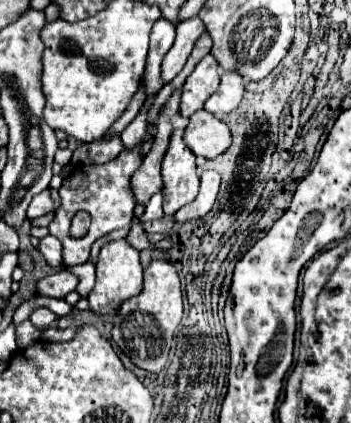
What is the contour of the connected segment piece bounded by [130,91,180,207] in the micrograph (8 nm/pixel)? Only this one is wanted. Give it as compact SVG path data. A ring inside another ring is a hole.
M174 91L170 101L164 105L160 117L158 117L158 127L156 127L156 135L154 135L154 143L152 149L148 151L148 155L144 157L140 169L132 175L130 185L136 197L138 205L148 205L150 197L158 191L162 191L162 177L160 177L160 163L162 157L166 153L168 147L168 139L172 133L172 115L178 111L178 103L180 103L180 91Z

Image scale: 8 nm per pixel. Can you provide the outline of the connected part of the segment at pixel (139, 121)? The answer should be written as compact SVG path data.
M156 95L146 97L146 101L144 101L142 109L138 111L138 115L134 117L134 121L122 131L122 143L124 143L124 147L134 147L136 143L140 143L146 137L146 125L148 125L146 119L148 119L148 113L150 113L150 109L154 105L154 99L156 99Z

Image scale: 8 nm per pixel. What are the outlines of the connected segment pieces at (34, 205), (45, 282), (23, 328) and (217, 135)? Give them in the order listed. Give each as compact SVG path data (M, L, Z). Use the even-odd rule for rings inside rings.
M42 191L42 193L34 195L34 199L32 199L32 203L28 207L28 219L32 221L32 219L36 219L36 217L40 217L52 209L54 209L54 203L52 203L48 191Z
M64 269L64 271L58 271L54 275L38 279L36 287L34 287L34 293L54 297L54 299L64 299L70 291L76 289L76 285L78 285L78 277Z
M20 323L20 325L16 327L16 339L18 339L18 347L24 349L24 347L28 347L30 343L38 341L38 339L40 339L40 333L34 329L32 323Z
M196 111L184 131L184 143L194 155L214 159L230 147L230 129L224 121L216 119L208 111Z

